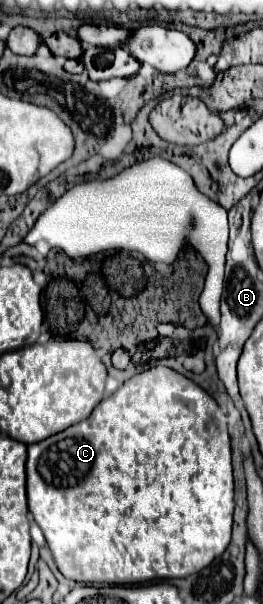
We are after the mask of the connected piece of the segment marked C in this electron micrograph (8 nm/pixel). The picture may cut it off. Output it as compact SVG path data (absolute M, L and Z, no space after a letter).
M153 367L125 381L113 395L105 397L93 413L69 429L33 443L27 447L27 501L35 523L41 527L53 559L63 577L79 583L103 583L109 585L142 584L151 579L175 579L189 577L221 557L231 541L233 523L233 473L231 473L231 447L227 421L215 399L207 395L199 385L189 381L185 375L169 367Z

